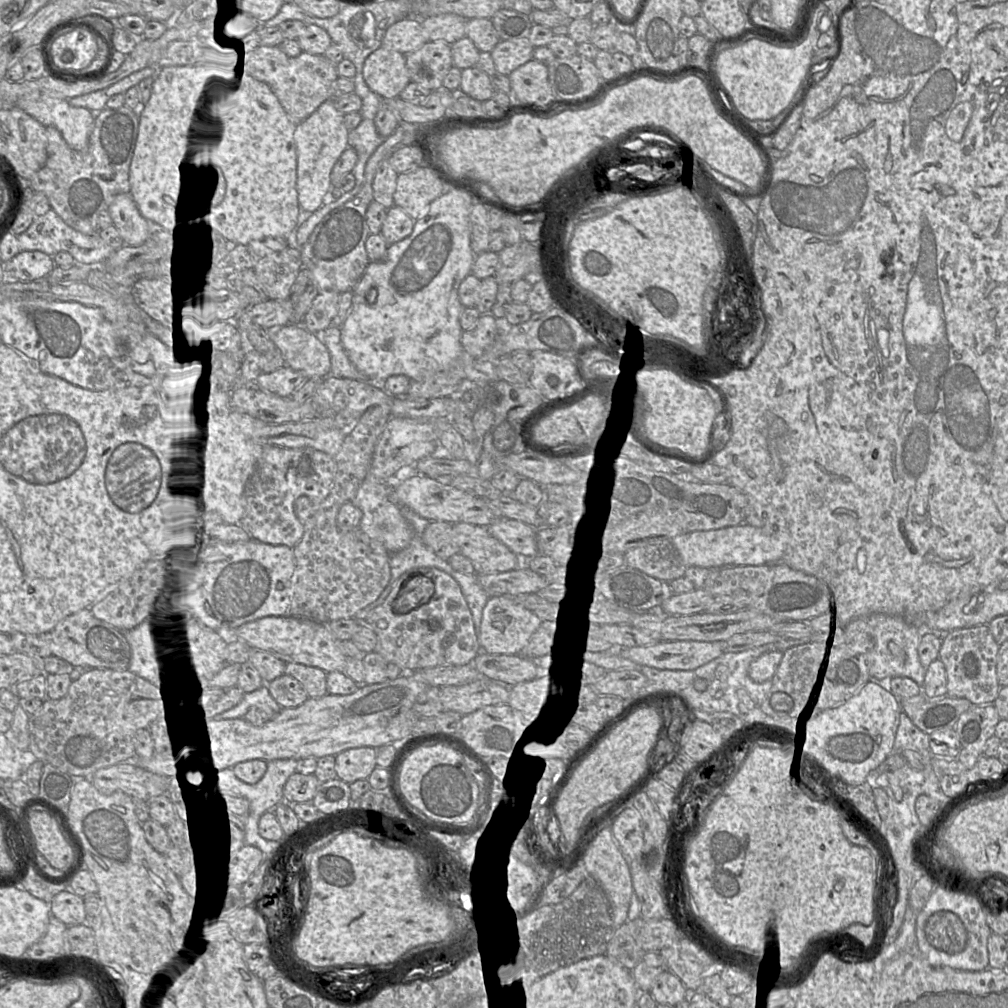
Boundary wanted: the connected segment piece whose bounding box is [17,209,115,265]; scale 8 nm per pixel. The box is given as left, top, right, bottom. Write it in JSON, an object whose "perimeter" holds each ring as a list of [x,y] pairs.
{"perimeter":[[[54,210],[34,219],[26,231],[17,236],[20,251],[41,251],[51,257],[58,252],[68,252],[76,264],[100,265],[115,251],[99,235],[86,235],[68,226]]]}

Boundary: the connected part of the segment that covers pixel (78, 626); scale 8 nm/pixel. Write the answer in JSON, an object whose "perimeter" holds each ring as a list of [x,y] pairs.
{"perimeter":[[[83,609],[62,620],[53,630],[42,634],[14,633],[8,635],[15,652],[43,660],[49,656],[59,657],[75,669],[128,670],[131,658],[131,643],[124,635],[105,621],[97,619],[90,609]]]}

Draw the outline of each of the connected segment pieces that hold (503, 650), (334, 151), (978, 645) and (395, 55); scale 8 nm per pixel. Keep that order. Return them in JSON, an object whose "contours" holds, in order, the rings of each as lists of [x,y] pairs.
{"contours":[[[[510,596],[489,597],[482,614],[478,640],[481,652],[488,654],[518,655],[541,626],[542,617],[526,609]]],[[[333,100],[323,102],[309,117],[296,125],[294,131],[297,151],[296,188],[302,213],[312,213],[324,204],[323,198],[332,184],[331,171],[341,154],[349,146],[349,132],[344,123],[344,114],[335,107]]],[[[987,625],[960,628],[947,633],[938,656],[946,671],[947,695],[967,699],[973,705],[993,704],[1001,688],[996,673],[998,650],[999,644]]],[[[380,46],[365,60],[363,77],[369,88],[384,100],[399,97],[410,82],[405,54]]]]}

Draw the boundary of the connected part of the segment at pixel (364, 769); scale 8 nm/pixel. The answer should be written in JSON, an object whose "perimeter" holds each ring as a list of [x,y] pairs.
{"perimeter":[[[361,747],[335,756],[336,777],[348,784],[367,779],[376,767],[377,748]]]}

